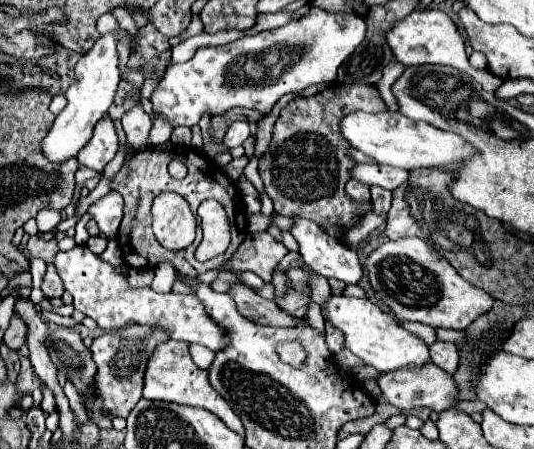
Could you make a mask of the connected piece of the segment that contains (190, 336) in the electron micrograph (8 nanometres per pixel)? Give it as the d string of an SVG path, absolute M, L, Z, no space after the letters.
M85 245L61 251L55 257L55 269L65 285L65 291L73 295L73 307L97 321L103 331L117 331L125 325L139 323L147 327L161 327L165 329L169 339L205 345L211 351L219 351L227 345L225 335L221 335L221 327L217 327L209 319L197 297L173 291L157 293L151 287L131 287L127 275L123 275L119 267L113 267L111 263L103 261Z

